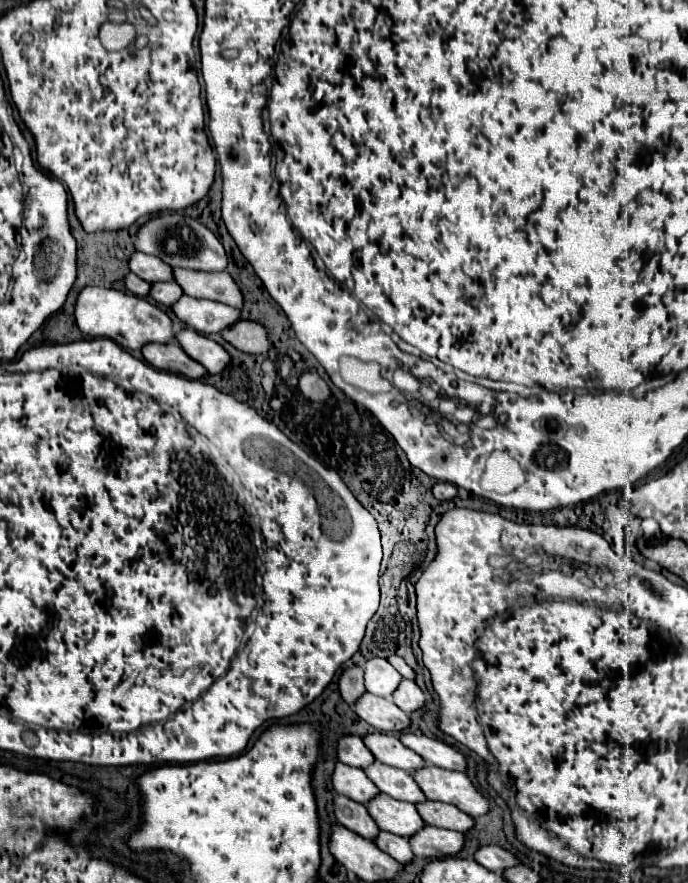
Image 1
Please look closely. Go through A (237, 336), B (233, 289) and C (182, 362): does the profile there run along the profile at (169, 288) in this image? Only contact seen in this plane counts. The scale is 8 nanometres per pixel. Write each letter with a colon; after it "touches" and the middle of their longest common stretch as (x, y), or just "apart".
A: apart
B: touches (180, 286)
C: apart

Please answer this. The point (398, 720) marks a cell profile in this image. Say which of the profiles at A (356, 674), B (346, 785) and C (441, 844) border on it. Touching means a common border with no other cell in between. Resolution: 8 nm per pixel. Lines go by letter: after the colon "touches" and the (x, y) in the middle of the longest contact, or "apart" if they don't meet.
A: touches (357, 700)
B: apart
C: apart

